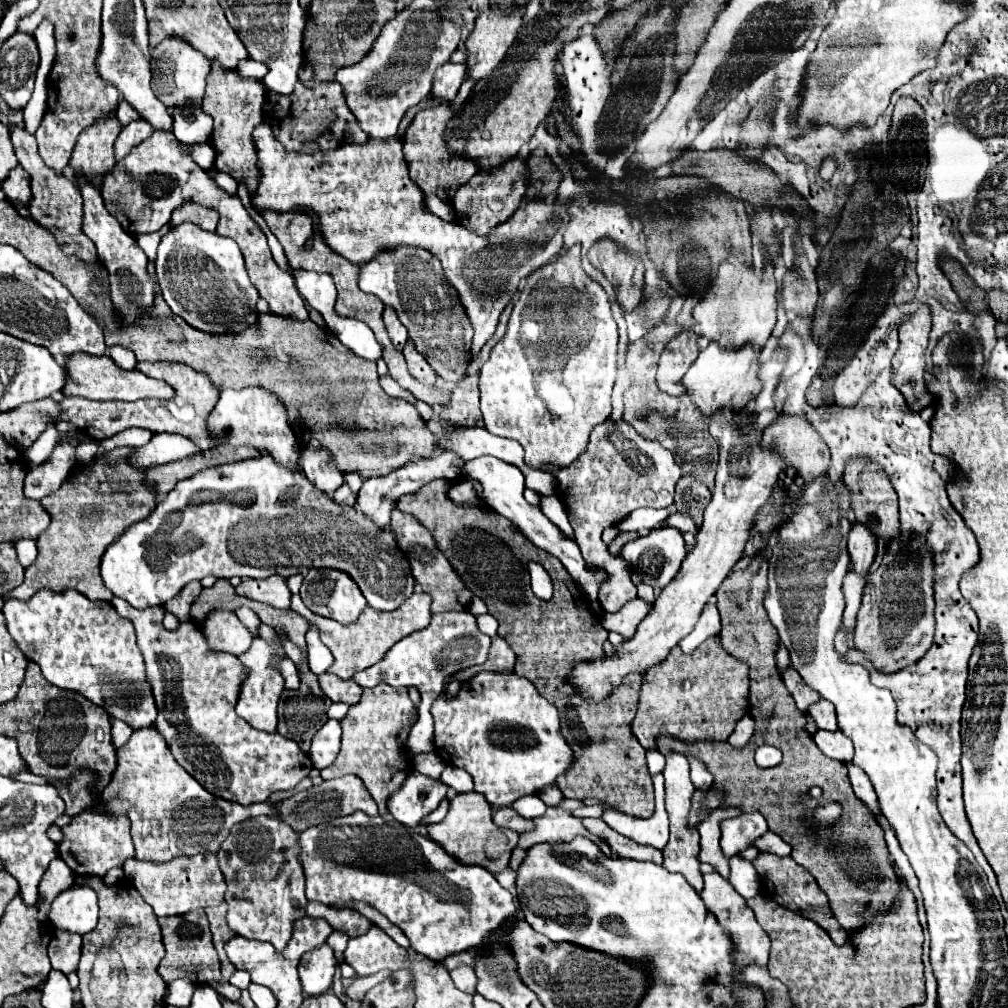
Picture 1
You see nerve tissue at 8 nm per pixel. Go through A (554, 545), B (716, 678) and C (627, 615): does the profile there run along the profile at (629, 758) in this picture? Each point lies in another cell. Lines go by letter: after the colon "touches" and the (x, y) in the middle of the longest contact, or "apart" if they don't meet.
A: touches (516, 528)
B: touches (634, 716)
C: touches (603, 625)

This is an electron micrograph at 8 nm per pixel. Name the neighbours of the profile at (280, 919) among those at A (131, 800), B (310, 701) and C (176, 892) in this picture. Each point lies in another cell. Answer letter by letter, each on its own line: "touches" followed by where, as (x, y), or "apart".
A: touches (239, 823)
B: apart
C: touches (223, 877)

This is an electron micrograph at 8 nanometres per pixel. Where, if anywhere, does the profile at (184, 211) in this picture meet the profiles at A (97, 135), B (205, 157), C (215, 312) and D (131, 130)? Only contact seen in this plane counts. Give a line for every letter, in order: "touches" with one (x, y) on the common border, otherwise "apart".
A: apart
B: apart
C: touches (194, 224)
D: apart

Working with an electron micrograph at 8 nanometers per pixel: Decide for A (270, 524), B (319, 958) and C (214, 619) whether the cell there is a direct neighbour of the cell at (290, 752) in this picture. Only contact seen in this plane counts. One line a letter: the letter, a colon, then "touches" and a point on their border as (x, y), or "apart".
A: touches (136, 607)
B: apart
C: touches (210, 644)

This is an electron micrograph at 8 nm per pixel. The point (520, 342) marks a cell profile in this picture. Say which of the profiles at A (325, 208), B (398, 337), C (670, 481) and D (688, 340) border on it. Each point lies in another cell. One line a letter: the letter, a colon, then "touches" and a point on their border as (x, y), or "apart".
A: touches (534, 271)
B: apart
C: touches (584, 451)
D: apart

